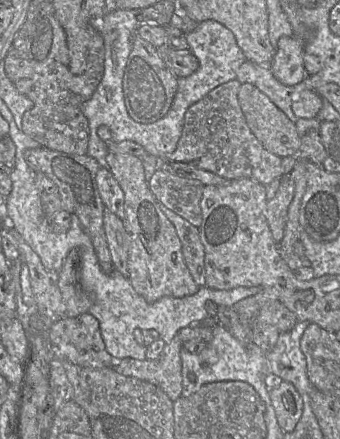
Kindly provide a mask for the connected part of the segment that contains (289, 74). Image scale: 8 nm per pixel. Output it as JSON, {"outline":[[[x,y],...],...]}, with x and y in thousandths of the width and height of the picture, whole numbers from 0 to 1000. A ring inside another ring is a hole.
{"outline":[[[868,82],[821,89],[812,123],[797,141],[806,175],[841,196],[865,196],[903,171],[894,155],[897,100]]]}

